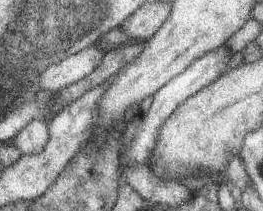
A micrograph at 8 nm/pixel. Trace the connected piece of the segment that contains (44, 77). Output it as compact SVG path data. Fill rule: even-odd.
M94 44L50 65L38 75L40 90L43 94L55 94L72 83L82 80L101 63L103 56L99 46Z

